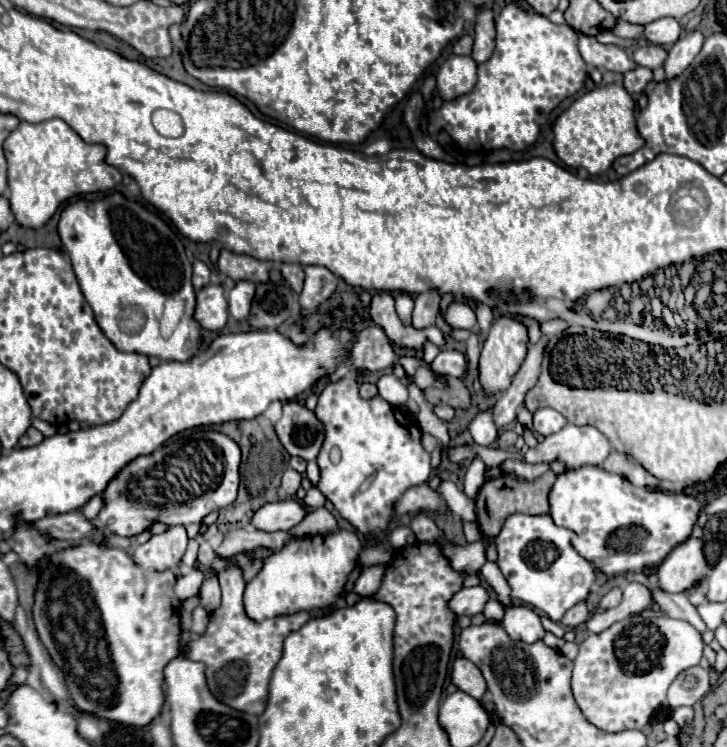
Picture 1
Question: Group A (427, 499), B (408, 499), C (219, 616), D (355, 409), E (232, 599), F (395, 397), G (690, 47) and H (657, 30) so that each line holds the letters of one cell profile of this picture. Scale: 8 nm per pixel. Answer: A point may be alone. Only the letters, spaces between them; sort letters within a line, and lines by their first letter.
A B
C E
D
F
G
H

